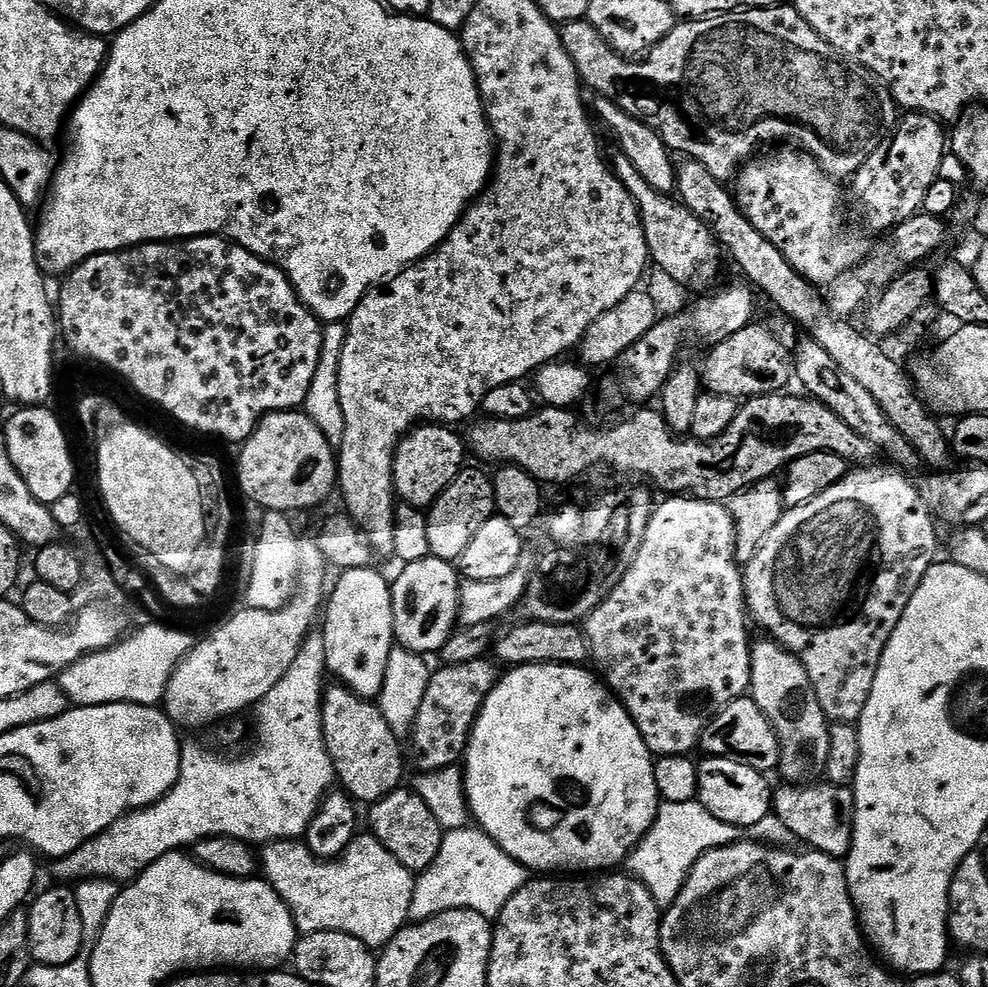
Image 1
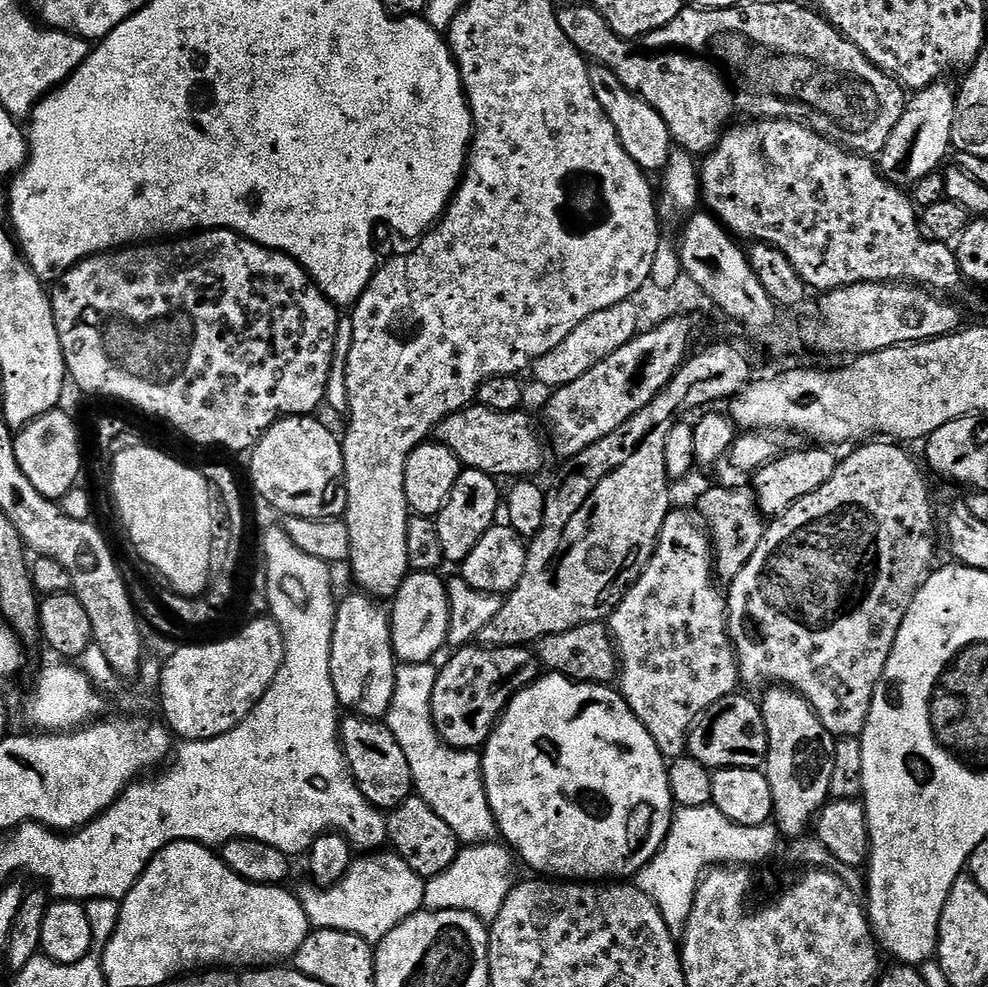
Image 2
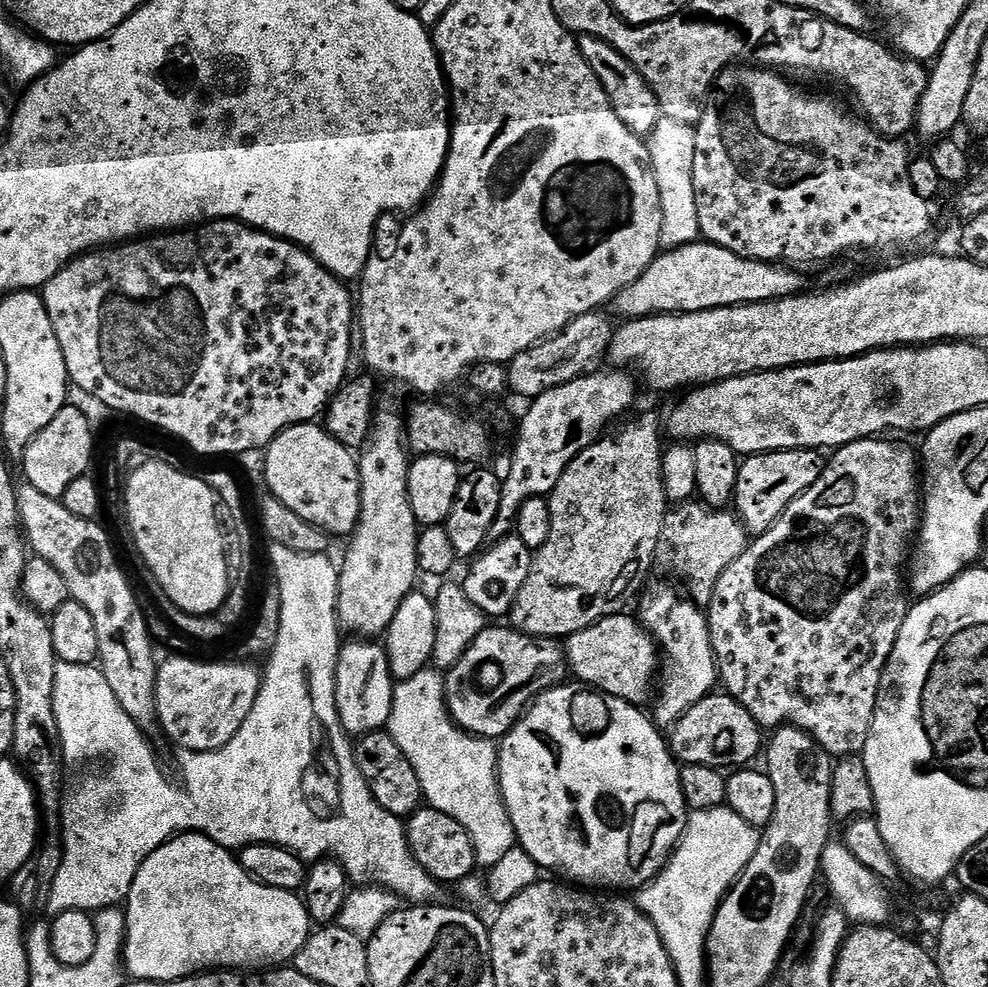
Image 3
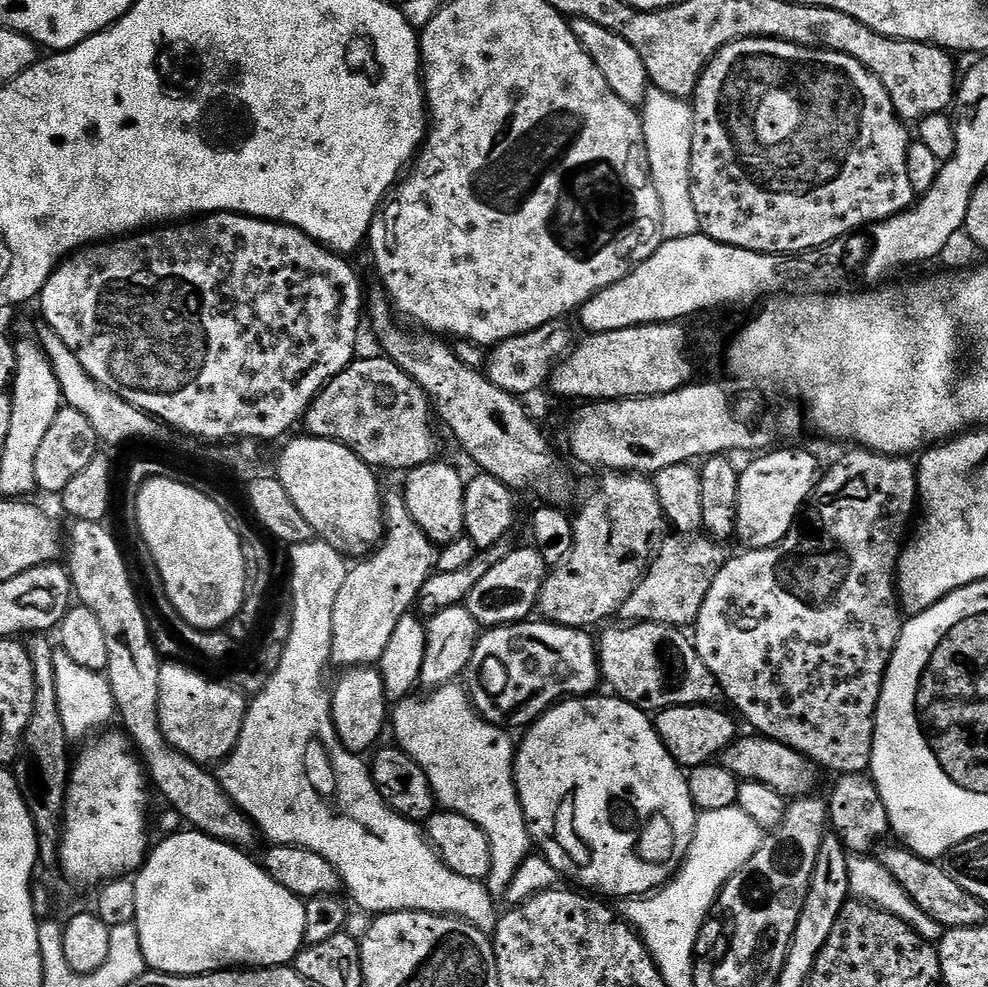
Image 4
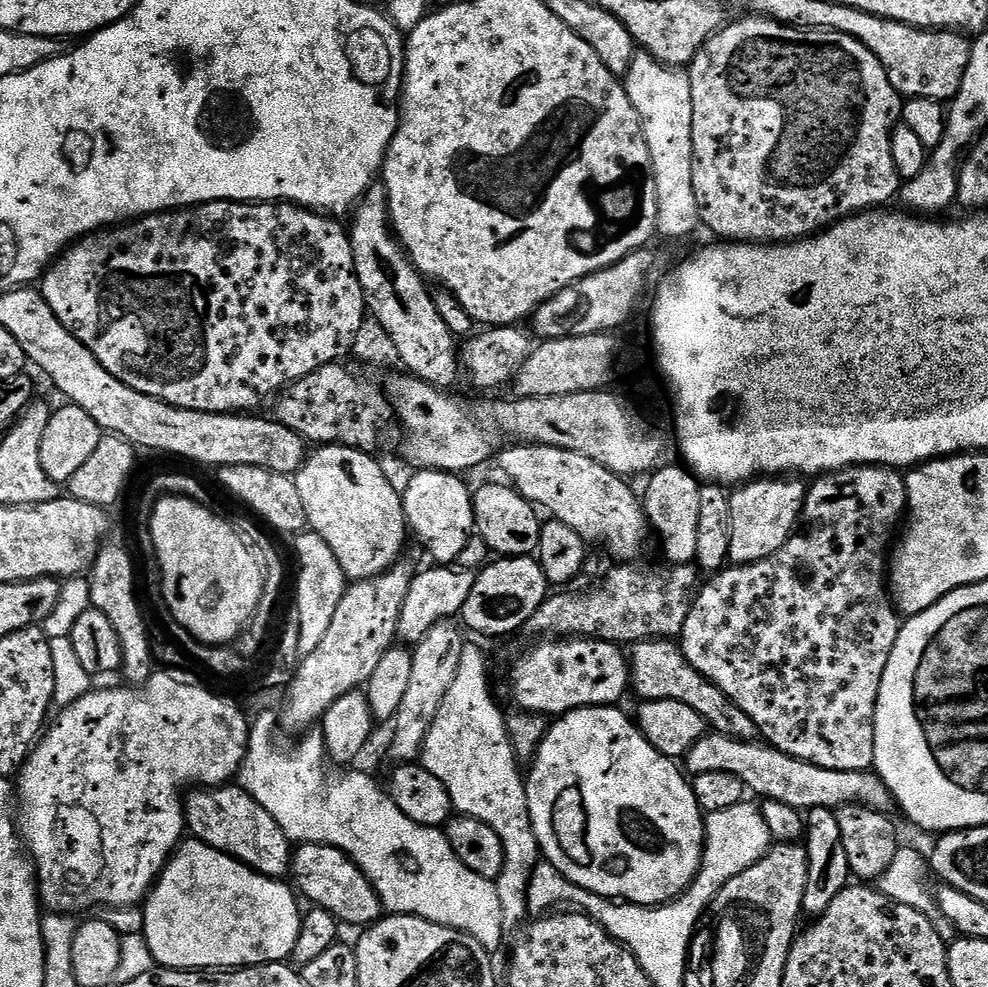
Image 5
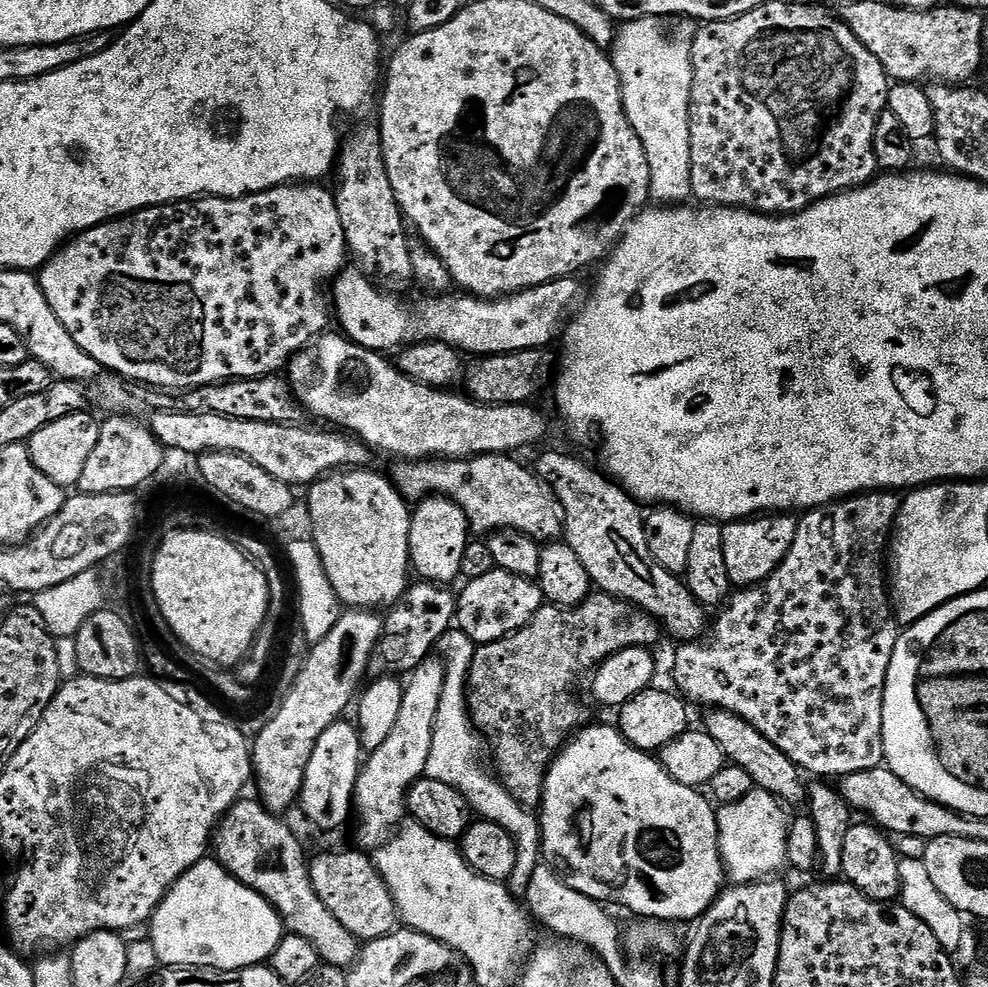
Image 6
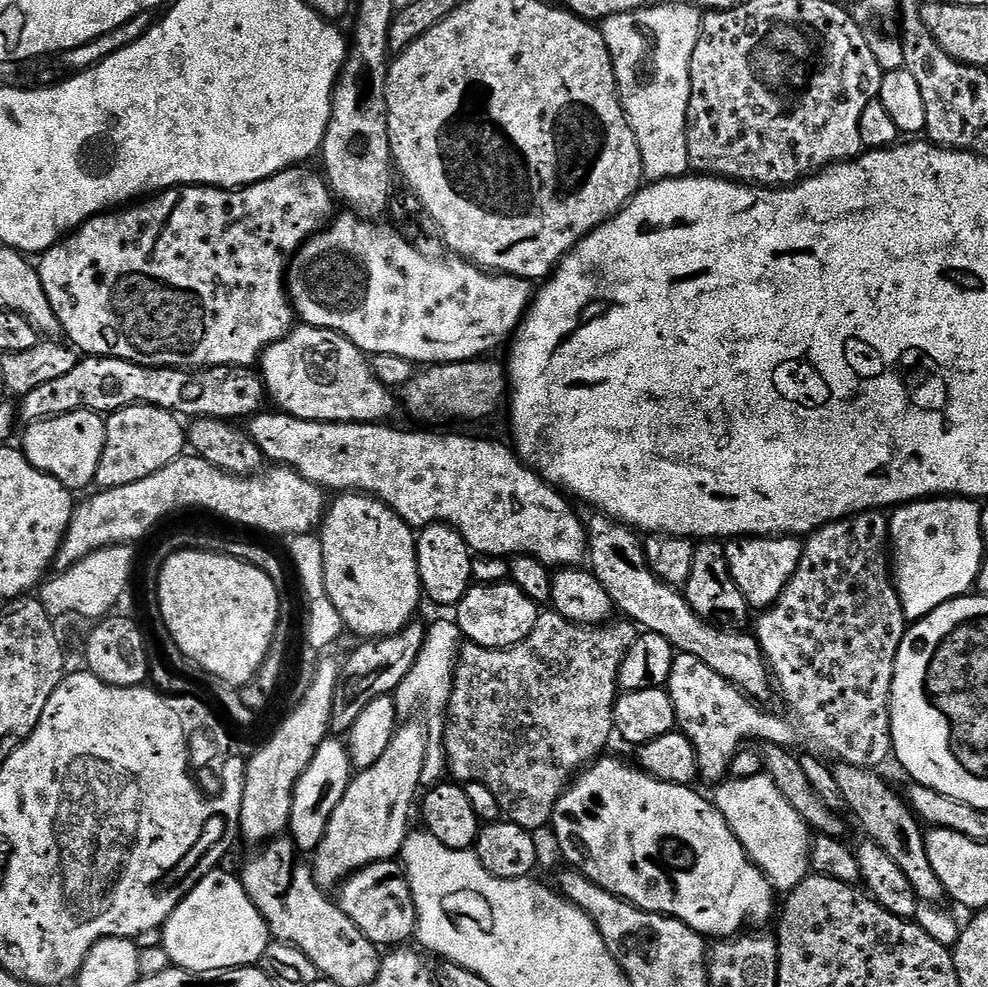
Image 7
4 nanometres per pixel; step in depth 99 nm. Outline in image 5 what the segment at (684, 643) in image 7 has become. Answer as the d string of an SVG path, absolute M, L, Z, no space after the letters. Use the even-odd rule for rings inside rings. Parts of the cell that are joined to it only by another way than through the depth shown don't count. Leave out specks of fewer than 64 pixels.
M522 444L508 446L499 453L500 468L504 471L503 479L526 498L537 509L545 508L551 519L570 526L579 536L591 538L597 536L602 543L608 544L608 552L616 562L636 562L644 552L644 539L650 536L650 525L644 515L644 506L639 495L632 493L632 488L623 476L616 476L604 466L598 466L590 458L577 452L562 450L545 444Z

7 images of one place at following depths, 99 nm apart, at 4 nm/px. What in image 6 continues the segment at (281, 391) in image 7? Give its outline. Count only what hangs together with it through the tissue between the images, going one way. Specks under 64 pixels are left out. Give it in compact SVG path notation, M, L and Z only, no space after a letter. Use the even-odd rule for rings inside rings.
M325 334L319 340L311 343L308 347L301 350L297 356L288 361L286 369L286 379L292 385L292 391L296 394L296 399L309 413L321 416L324 420L332 420L333 425L341 426L351 435L361 439L368 445L369 449L380 452L389 452L390 455L396 456L397 461L401 460L431 460L433 458L443 458L446 460L468 460L471 456L503 456L505 454L519 453L519 448L528 448L531 444L536 444L548 432L548 424L544 421L544 416L538 409L532 408L531 403L527 404L480 404L477 400L469 398L467 395L455 396L455 391L441 390L431 388L425 384L418 384L406 374L402 374L396 369L395 363L384 361L385 357L379 352L372 352L368 348L363 348L360 344L354 343L343 334Z

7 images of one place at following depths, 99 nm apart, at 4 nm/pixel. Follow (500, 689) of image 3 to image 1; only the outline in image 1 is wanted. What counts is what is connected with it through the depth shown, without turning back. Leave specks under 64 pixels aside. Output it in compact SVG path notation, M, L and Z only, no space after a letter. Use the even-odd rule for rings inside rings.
M481 658L474 662L440 666L440 669L432 672L426 686L426 695L422 698L422 706L418 706L418 714L410 733L410 760L417 764L420 772L437 772L463 761L480 707L498 679L497 665L489 660Z

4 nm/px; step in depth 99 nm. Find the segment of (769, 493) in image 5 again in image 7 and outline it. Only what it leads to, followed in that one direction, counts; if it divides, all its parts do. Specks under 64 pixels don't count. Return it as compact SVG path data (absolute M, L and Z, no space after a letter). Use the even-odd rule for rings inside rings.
M761 536L759 538L733 538L724 544L728 559L728 573L734 578L734 586L742 590L749 609L771 608L798 570L798 562L804 553L804 545L794 536Z

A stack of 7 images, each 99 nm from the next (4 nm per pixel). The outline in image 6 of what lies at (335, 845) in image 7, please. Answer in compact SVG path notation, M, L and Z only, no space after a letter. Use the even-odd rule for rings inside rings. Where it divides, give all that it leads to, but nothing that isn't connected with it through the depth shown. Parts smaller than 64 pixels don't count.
M443 659L423 660L407 677L398 719L394 721L386 742L382 742L382 746L378 746L378 750L371 752L363 761L354 797L356 840L361 844L357 844L361 849L379 848L388 843L401 827L408 806L408 790L415 780L424 776L426 758L430 758L430 746L434 742L434 722L438 718L438 705L442 702L442 690L445 686L446 665Z

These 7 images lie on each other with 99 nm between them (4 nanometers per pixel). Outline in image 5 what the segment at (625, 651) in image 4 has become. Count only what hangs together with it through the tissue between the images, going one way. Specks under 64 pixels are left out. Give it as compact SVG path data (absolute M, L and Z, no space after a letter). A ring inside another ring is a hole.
M644 640L641 644L635 645L630 652L630 667L632 669L632 679L630 688L633 693L640 695L641 701L646 700L677 700L686 702L686 706L698 710L702 714L707 727L712 732L720 732L723 736L729 736L735 740L755 741L760 736L760 728L742 710L718 690L686 658L680 653L679 643L670 640Z

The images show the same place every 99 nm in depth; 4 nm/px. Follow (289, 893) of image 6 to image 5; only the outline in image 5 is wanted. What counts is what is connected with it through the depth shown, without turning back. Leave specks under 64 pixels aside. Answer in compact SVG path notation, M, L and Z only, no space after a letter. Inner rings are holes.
M217 786L189 791L184 800L184 822L195 839L235 860L241 860L247 868L273 878L289 875L293 845L278 822L274 822L274 818L270 818L270 814L266 814L266 810L262 810L262 806L258 806L258 802L254 802L251 794L243 788Z

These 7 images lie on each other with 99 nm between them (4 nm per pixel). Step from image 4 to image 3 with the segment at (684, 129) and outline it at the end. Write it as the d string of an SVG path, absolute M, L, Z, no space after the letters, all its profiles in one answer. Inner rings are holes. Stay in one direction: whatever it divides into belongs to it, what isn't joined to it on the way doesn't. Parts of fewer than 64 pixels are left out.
M664 116L658 126L654 126L647 141L648 153L652 159L652 169L658 182L658 194L662 206L661 249L681 248L697 243L701 239L698 226L698 206L694 202L694 146L695 127L686 122Z

